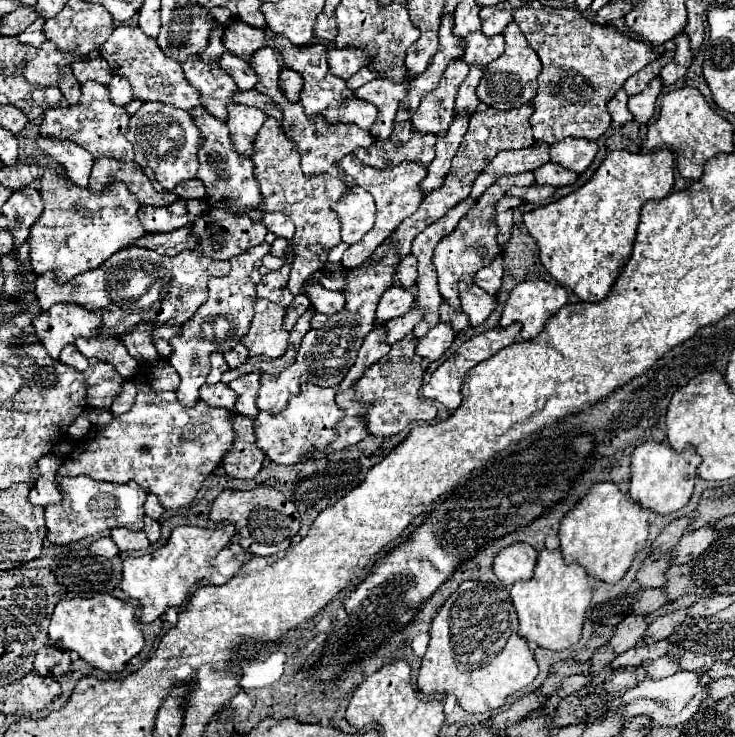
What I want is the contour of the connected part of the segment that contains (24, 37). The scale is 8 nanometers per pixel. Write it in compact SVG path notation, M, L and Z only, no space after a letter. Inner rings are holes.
M38 18L24 32L18 34L18 40L22 44L28 44L28 46L40 46L40 44L44 44L46 42L46 34L44 34L42 24L44 24L44 18Z

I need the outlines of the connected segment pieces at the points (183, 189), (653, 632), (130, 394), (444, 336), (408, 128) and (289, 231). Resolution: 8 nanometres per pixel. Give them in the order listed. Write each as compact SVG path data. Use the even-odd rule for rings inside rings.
M190 178L190 180L180 182L180 184L174 188L174 192L176 192L180 198L184 198L184 200L188 200L188 198L200 198L200 200L204 200L204 196L206 196L204 184L200 184L198 178Z
M684 610L666 614L666 616L658 616L658 618L646 628L640 646L644 646L644 644L654 644L654 642L658 642L658 640L668 638L668 636L672 634L674 626L678 626L684 618L686 618L686 612L684 612Z
M124 380L120 394L114 398L114 402L110 406L112 414L126 412L134 404L134 398L136 398L136 384L134 384L134 380Z
M440 322L424 338L418 340L416 352L426 362L434 362L434 360L438 360L450 348L454 336L456 336L456 332L452 330L452 326L446 324L446 322Z
M394 122L394 128L392 128L392 134L388 136L388 142L392 144L404 144L408 138L412 136L412 122L404 122L404 124L398 124Z
M264 214L264 224L270 232L274 232L276 236L282 236L282 238L288 238L288 242L292 240L294 236L294 228L292 228L292 222L286 220L286 216L274 216L274 214Z

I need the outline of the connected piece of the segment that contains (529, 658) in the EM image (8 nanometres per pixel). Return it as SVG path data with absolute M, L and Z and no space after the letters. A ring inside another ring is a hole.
M466 580L454 590L444 604L440 606L438 614L432 620L430 628L430 644L422 658L422 666L418 672L418 688L422 694L432 692L454 692L460 706L466 712L490 712L506 704L506 698L528 684L534 682L538 676L538 664L534 654L528 648L528 640L516 632L516 612L514 604L508 594L508 586L500 588L482 588L478 580Z

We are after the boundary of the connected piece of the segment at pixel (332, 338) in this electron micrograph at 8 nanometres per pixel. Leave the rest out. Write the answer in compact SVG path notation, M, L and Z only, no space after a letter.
M388 252L388 256L384 256L378 262L364 262L362 266L348 270L348 284L344 286L344 296L346 296L344 310L330 316L324 328L320 328L318 332L308 332L302 338L300 350L292 366L288 366L278 376L262 374L262 384L256 398L256 406L260 412L268 412L268 414L280 412L286 406L286 402L300 392L300 384L304 382L328 388L328 386L338 386L344 380L348 368L356 360L360 348L358 344L364 340L364 336L368 334L368 330L372 330L376 322L374 314L376 314L378 300L384 294L384 290L392 286L392 274L396 270L394 268L396 264L398 264L396 252Z

